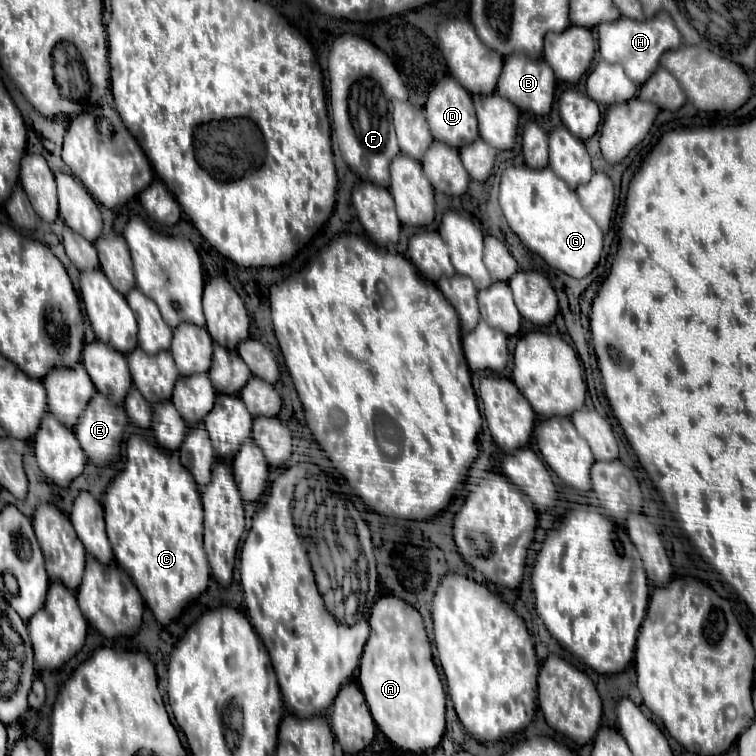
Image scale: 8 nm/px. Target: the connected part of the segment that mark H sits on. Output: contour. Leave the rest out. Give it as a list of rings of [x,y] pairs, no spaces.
[[[662,10],[654,18],[648,18],[642,22],[624,18],[624,16],[620,16],[614,22],[602,22],[598,26],[598,46],[600,46],[600,56],[606,62],[622,64],[628,78],[640,86],[658,68],[660,56],[666,50],[674,50],[674,48],[682,46],[682,34],[678,34],[678,28],[674,26],[674,20],[670,18],[670,14],[666,14]]]

